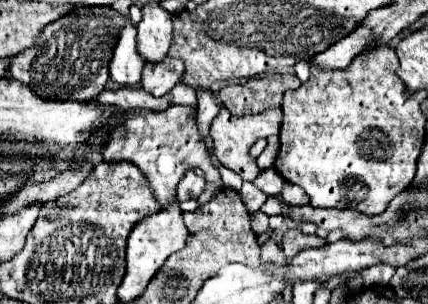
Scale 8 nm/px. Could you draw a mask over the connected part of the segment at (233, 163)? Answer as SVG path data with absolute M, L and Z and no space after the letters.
M220 105L220 113L214 117L214 121L210 125L210 135L214 139L216 157L222 161L224 167L236 171L242 179L254 181L256 175L260 173L260 169L258 169L256 161L248 157L248 149L254 145L256 139L268 137L268 135L276 135L280 131L280 121L282 121L282 111L280 109L268 109L268 111L260 113L260 115L232 117L230 111L224 105Z

